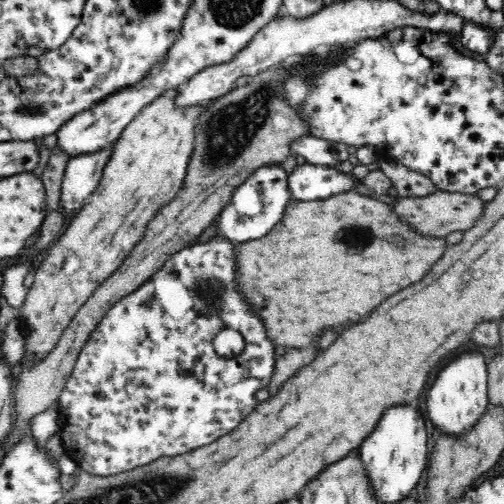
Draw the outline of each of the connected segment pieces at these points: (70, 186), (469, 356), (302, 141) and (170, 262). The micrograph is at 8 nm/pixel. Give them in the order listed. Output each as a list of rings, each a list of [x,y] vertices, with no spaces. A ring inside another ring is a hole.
[[[118,140],[112,142],[109,147],[70,157],[62,180],[62,196],[59,203],[66,211],[66,218],[72,218],[94,192],[116,144]]]
[[[470,348],[448,360],[436,373],[434,382],[430,384],[426,394],[428,416],[434,427],[453,436],[468,432],[468,428],[472,428],[477,423],[479,416],[489,404],[487,377],[487,364],[481,351]]]
[[[312,135],[297,136],[291,140],[289,151],[295,156],[303,156],[313,165],[332,166],[337,162],[348,159],[347,146],[333,143]]]
[[[211,238],[208,242],[194,243],[187,249],[182,248],[169,257],[160,271],[152,274],[134,292],[128,293],[128,296],[121,298],[112,308],[109,308],[98,326],[91,332],[87,343],[77,356],[77,361],[63,391],[59,394],[59,412],[56,421],[64,446],[64,454],[72,458],[82,471],[96,476],[118,475],[151,464],[163,457],[192,452],[192,450],[211,444],[214,440],[220,439],[220,436],[232,432],[240,425],[244,417],[258,406],[259,401],[256,394],[258,394],[258,390],[266,388],[270,382],[275,365],[272,355],[276,344],[264,336],[264,328],[258,322],[258,318],[248,310],[246,304],[242,304],[242,300],[234,292],[234,284],[232,284],[232,278],[235,278],[234,251],[235,244],[221,240],[221,238]],[[222,330],[235,330],[242,335],[244,341],[242,352],[231,357],[216,352],[213,340],[216,334]]]

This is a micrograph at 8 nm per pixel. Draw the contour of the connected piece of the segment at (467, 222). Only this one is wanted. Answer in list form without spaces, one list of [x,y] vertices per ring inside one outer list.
[[[438,191],[426,196],[397,197],[392,204],[393,215],[398,223],[404,224],[417,235],[446,238],[456,231],[466,231],[476,224],[486,202],[476,198],[475,194]]]

